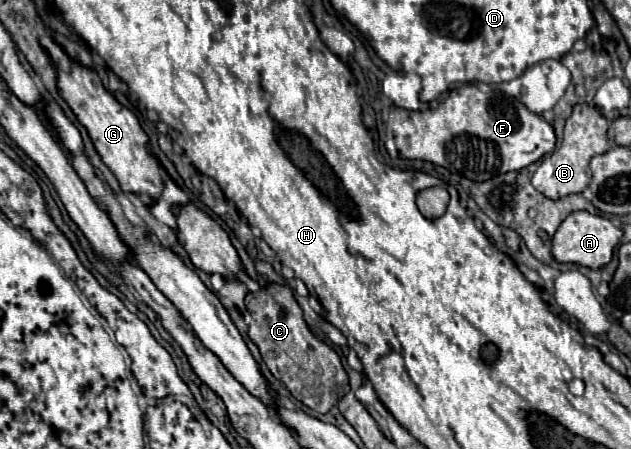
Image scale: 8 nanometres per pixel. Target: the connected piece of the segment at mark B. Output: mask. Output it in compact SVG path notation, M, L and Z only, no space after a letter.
M575 104L573 112L565 124L565 136L563 136L561 148L551 152L541 162L541 166L537 168L537 172L531 178L533 186L551 200L557 200L557 198L571 194L582 194L585 186L591 180L589 160L597 154L605 154L611 148L609 138L607 138L607 130L609 130L609 120L595 106Z

